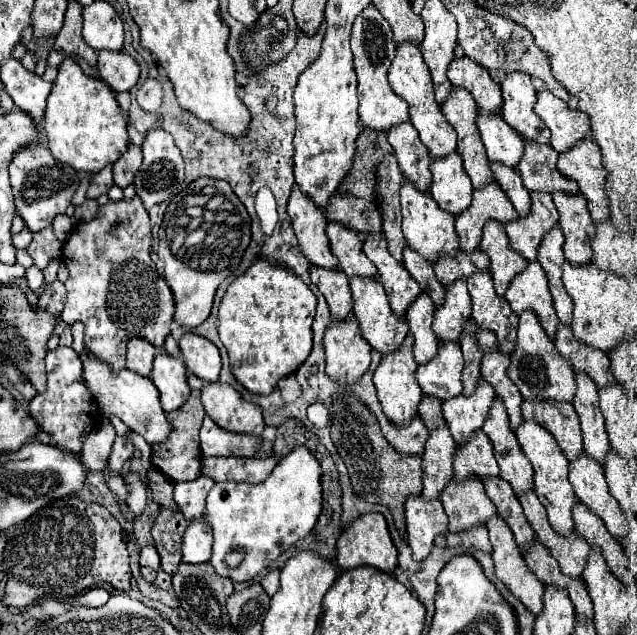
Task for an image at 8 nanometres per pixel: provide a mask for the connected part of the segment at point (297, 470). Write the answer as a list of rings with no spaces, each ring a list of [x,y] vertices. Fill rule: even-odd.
[[[296,447],[296,451],[288,453],[270,473],[270,477],[262,483],[216,483],[212,491],[206,497],[206,511],[204,511],[204,521],[210,525],[214,533],[214,545],[212,545],[212,557],[210,565],[214,571],[222,577],[228,577],[232,581],[250,581],[256,575],[260,575],[264,569],[270,567],[272,561],[276,561],[290,545],[296,541],[304,539],[312,527],[316,525],[316,519],[322,511],[322,469],[316,461],[316,457],[306,449],[306,447]],[[230,553],[242,553],[242,561],[236,567],[230,567],[226,563],[226,557]]]

